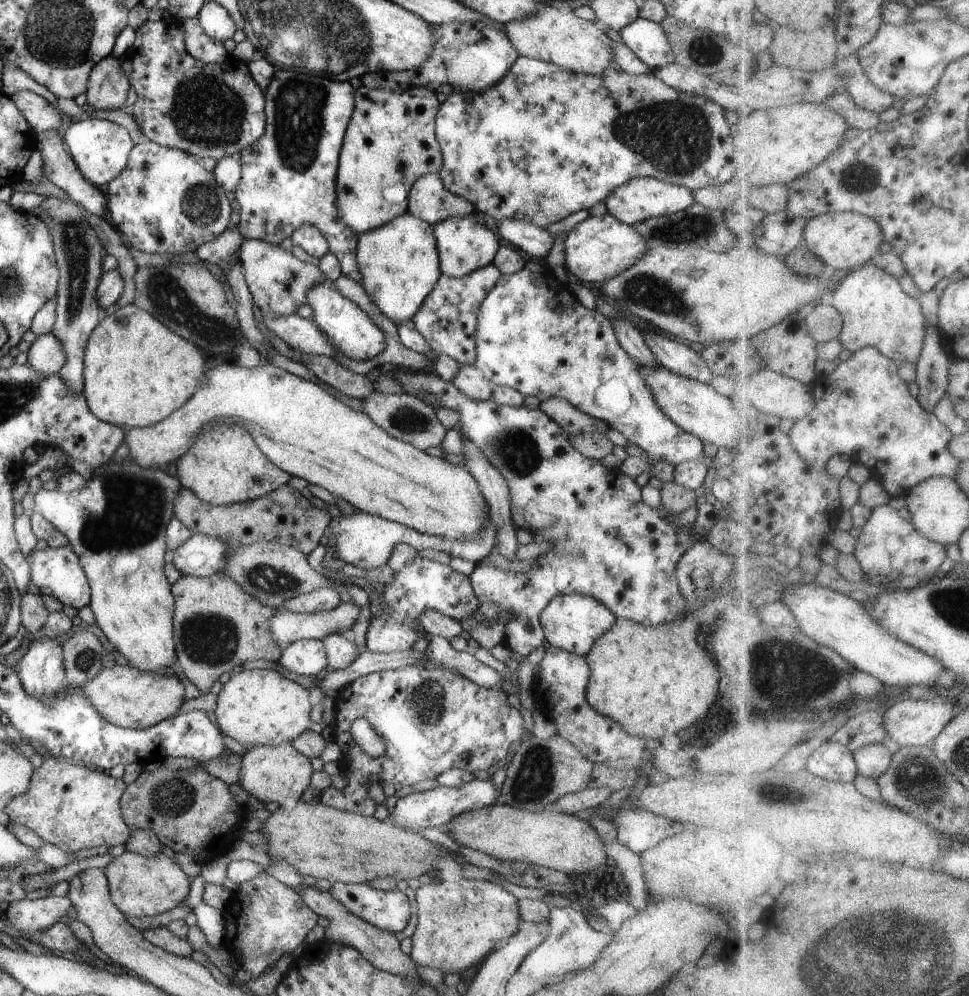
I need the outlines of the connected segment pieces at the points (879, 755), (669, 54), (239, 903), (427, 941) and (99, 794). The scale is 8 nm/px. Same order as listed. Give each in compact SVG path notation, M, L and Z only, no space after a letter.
M882 743L863 746L855 752L859 771L862 775L877 780L892 768L895 754Z
M638 17L619 33L624 44L652 70L675 62L675 54L660 23Z
M266 872L239 884L232 892L224 915L227 927L236 939L236 957L242 968L254 978L262 975L283 954L292 954L306 940L319 917L293 888Z
M456 880L456 882L438 882L424 884L416 890L418 924L411 936L412 950L410 958L417 965L430 966L441 970L445 975L450 972L462 973L483 960L500 944L514 936L518 930L521 916L517 898L504 887L483 880Z
M42 753L42 755L42 766L34 769L28 792L12 799L10 804L3 808L3 811L9 816L9 820L30 828L44 840L45 844L48 842L55 844L64 852L78 852L78 850L102 845L109 847L118 844L125 845L132 834L132 830L124 822L119 800L124 794L128 781L126 779L115 779L108 772L85 767L76 762L62 758L57 759L48 753Z

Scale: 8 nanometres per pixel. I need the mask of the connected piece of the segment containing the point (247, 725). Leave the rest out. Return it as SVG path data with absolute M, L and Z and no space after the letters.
M244 669L224 678L224 688L218 695L216 720L224 735L242 745L277 747L296 740L312 727L308 688L286 679L275 669Z

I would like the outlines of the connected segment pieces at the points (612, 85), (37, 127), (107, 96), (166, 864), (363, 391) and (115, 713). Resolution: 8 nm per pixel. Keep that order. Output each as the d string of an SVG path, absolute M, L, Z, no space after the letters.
M520 55L500 82L484 89L484 92L473 93L470 102L468 102L468 96L470 96L469 92L452 93L439 106L434 126L443 156L443 165L437 173L452 194L468 200L471 205L474 205L476 212L488 214L498 222L504 219L516 219L547 229L550 224L562 220L578 210L589 211L591 206L602 202L609 192L635 178L652 177L664 181L666 184L686 187L693 191L707 186L724 184L735 177L736 146L733 143L731 116L719 104L703 96L672 88L654 76L652 72L631 75L610 68L600 75L583 75L566 71L552 63Z
M18 90L8 95L14 101L17 109L36 133L51 131L53 127L59 128L61 111L54 109L50 103L34 91Z
M105 56L90 71L87 82L87 103L95 110L114 110L122 106L128 98L131 84L122 70L122 60L118 57Z
M126 851L104 866L112 902L128 916L152 916L189 901L190 877L164 853L147 857Z
M300 353L304 361L317 378L334 387L337 391L356 397L361 401L368 398L375 390L373 382L361 375L338 365L334 359L320 355L306 355Z
M132 665L104 667L98 676L82 688L89 701L108 722L129 729L145 729L172 718L187 700L184 696L184 684L177 675L143 671Z

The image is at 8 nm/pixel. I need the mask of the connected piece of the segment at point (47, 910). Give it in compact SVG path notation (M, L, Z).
M44 897L29 901L26 899L11 902L4 918L14 928L20 931L43 931L55 925L58 921L66 920L66 914L72 910L72 901L65 897Z

